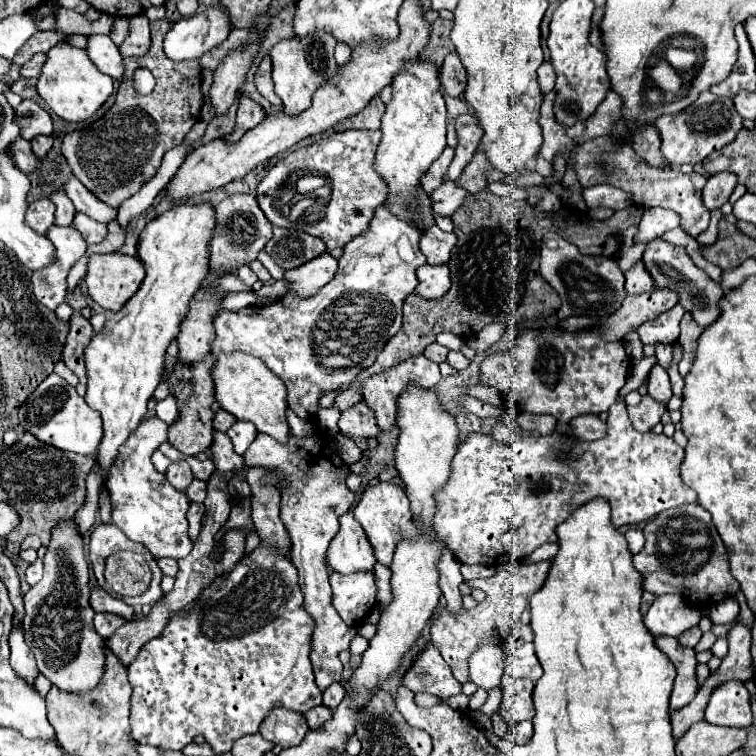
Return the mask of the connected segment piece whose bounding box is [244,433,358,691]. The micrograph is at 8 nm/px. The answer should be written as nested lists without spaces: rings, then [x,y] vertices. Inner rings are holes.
[[[318,433],[312,439],[298,441],[292,437],[288,445],[276,443],[270,435],[258,435],[256,443],[248,447],[244,453],[244,465],[256,467],[256,459],[260,459],[262,467],[280,467],[292,487],[282,495],[280,501],[280,517],[290,533],[292,543],[292,561],[300,573],[300,585],[306,599],[306,611],[316,621],[316,631],[312,637],[314,651],[312,651],[312,667],[316,675],[316,685],[324,691],[328,685],[340,681],[342,677],[342,663],[338,653],[350,647],[350,641],[358,633],[354,627],[348,627],[336,609],[332,607],[332,591],[328,583],[328,567],[326,567],[326,551],[340,529],[340,515],[344,515],[350,505],[354,503],[354,493],[346,487],[346,475],[350,473],[348,465],[336,455],[332,447],[332,437],[326,433]]]

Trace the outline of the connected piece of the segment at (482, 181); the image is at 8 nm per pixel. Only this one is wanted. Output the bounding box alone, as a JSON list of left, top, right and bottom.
[458,149,492,193]

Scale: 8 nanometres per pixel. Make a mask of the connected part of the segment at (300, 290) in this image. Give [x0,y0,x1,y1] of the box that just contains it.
[286,251,338,297]

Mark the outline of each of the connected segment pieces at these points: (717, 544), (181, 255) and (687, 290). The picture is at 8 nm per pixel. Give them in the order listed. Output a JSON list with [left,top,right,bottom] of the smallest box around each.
[[634,503,740,607],[84,203,224,473],[642,239,724,329]]

